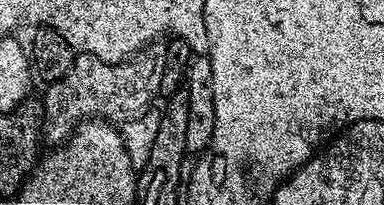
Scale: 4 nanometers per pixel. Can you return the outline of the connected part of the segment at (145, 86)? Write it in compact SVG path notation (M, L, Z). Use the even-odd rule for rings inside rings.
M156 40L150 46L143 47L142 51L134 58L120 62L103 62L92 54L80 53L70 72L58 82L50 83L46 87L47 95L43 98L43 114L47 117L47 138L51 144L59 144L64 141L84 120L106 120L112 124L122 124L129 118L136 118L138 114L144 113L147 106L154 98L160 97L161 72L165 64L166 45Z

